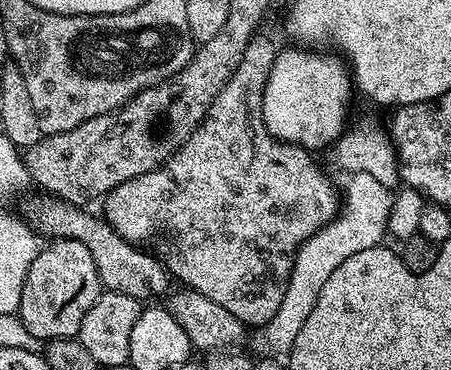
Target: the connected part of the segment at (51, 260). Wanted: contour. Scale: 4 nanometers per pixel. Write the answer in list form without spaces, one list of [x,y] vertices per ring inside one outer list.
[[[58,238],[50,241],[41,249],[39,256],[35,256],[23,284],[19,315],[32,336],[42,340],[76,338],[83,316],[87,316],[87,308],[95,304],[102,292],[91,251],[79,240]]]

